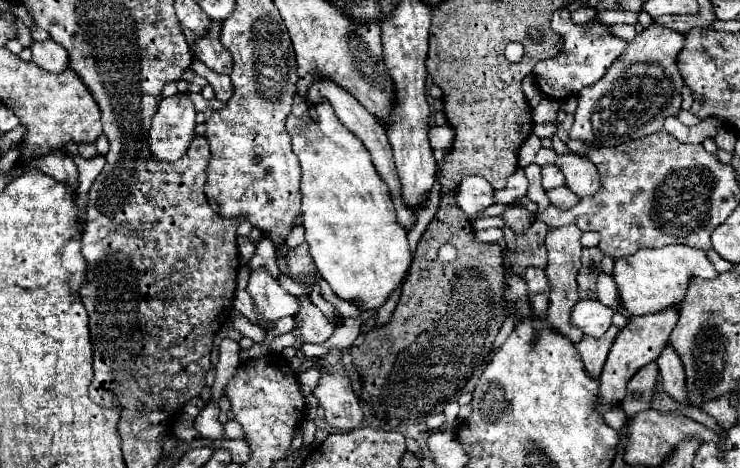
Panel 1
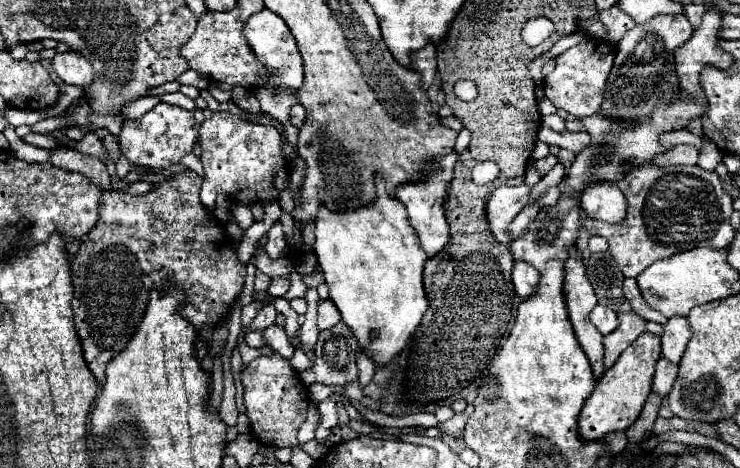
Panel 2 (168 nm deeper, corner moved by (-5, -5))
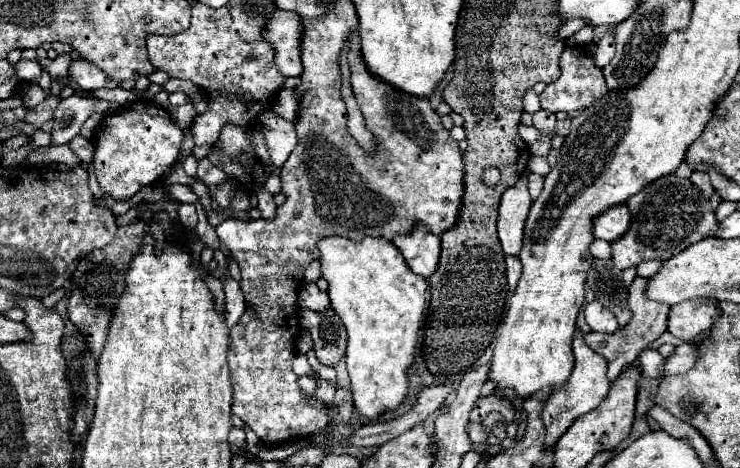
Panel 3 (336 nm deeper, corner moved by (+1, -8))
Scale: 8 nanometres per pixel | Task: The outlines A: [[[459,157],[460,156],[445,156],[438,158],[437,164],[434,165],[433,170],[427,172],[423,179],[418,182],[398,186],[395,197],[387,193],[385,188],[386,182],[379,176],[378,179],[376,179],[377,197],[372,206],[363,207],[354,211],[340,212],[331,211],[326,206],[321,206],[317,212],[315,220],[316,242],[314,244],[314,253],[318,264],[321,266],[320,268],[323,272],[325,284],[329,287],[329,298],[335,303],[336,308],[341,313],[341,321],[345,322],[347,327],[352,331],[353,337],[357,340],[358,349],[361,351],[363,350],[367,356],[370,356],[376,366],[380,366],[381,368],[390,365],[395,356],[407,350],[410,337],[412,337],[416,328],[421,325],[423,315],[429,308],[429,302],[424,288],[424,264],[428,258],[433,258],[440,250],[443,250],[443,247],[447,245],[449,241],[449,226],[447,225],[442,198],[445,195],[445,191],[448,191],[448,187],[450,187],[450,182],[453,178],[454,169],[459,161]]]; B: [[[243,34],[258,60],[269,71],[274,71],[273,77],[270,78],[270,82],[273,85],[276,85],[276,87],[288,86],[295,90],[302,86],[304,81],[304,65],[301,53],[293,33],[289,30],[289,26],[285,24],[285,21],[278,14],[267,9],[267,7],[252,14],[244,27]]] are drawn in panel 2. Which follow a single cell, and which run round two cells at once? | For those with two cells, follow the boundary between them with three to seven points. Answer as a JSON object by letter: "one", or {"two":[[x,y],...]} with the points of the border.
{"A":{"two":[[396,196],[406,210],[409,225],[414,231],[420,247],[428,257]]},"B":"one"}

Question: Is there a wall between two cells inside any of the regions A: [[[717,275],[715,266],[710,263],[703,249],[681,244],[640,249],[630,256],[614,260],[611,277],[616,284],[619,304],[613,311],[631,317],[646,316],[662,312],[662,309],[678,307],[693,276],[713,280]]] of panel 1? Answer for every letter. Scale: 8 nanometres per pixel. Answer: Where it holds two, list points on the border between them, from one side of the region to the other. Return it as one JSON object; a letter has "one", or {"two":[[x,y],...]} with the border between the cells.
{"A":"one"}

